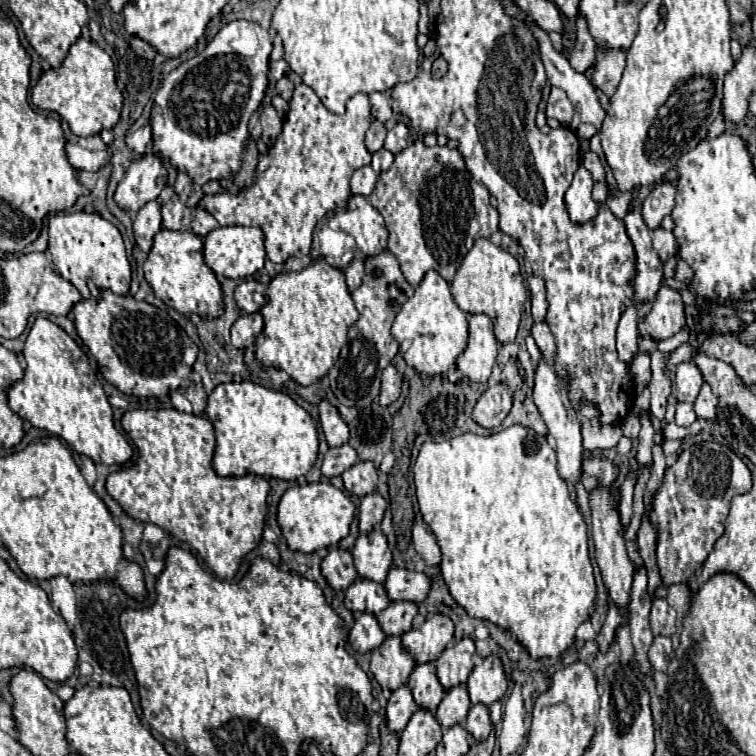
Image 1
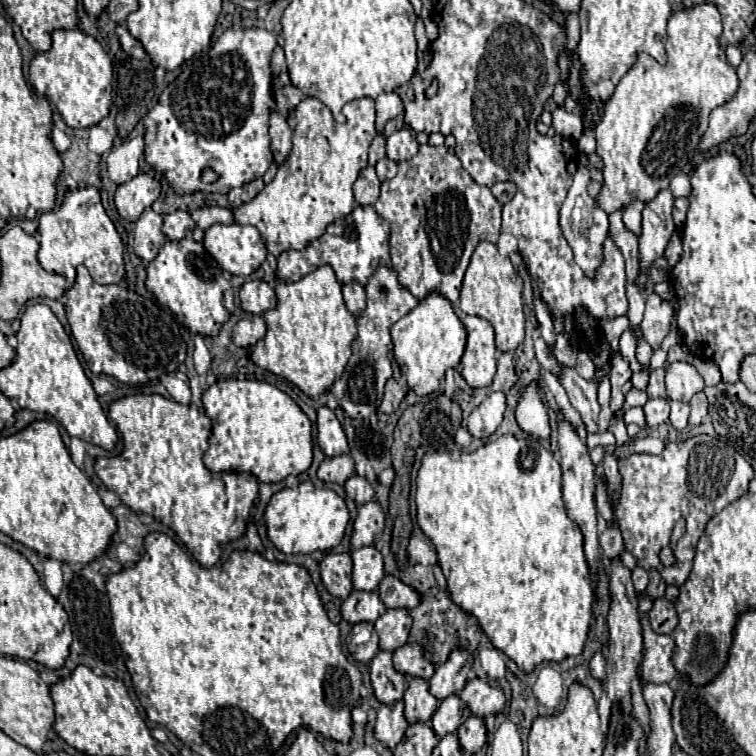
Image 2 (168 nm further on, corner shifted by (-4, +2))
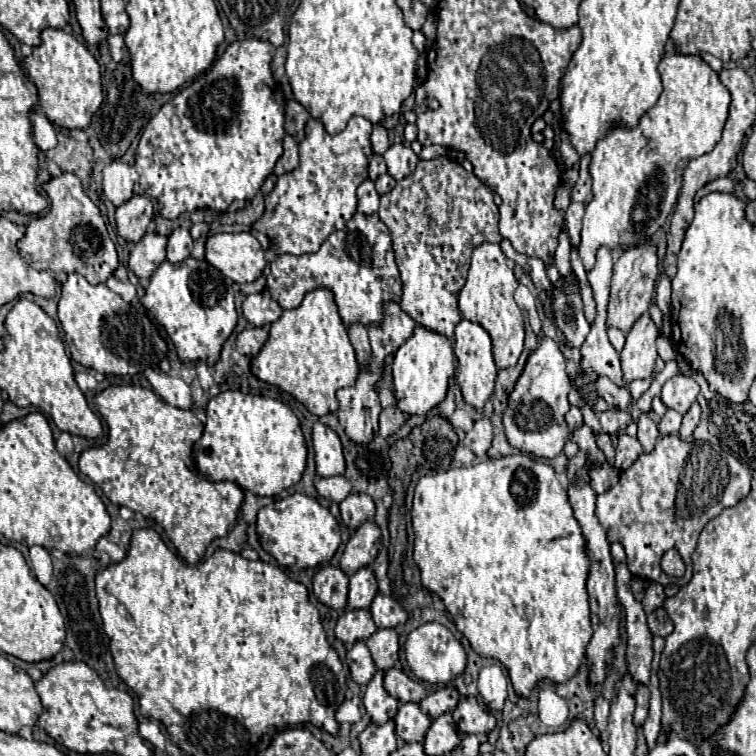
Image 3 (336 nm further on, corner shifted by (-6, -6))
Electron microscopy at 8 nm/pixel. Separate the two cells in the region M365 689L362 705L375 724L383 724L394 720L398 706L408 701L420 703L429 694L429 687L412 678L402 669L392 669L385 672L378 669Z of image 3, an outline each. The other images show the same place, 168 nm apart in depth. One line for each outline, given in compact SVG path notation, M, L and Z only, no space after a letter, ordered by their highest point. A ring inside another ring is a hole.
M395 667L385 672L384 689L387 690L389 695L395 697L400 704L408 701L420 703L420 701L427 698L430 691L424 682L410 677L402 669L396 669Z
M378 669L365 689L362 705L375 724L383 724L387 720L394 720L400 702L389 695L384 689L384 669Z

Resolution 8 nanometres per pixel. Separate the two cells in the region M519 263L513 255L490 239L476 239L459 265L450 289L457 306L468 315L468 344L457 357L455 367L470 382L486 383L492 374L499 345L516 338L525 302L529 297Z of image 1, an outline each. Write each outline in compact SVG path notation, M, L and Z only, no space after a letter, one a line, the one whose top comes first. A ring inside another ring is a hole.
M479 238L463 258L450 282L453 299L463 312L467 315L489 315L499 345L516 338L520 320L524 316L523 304L529 297L519 266L517 259L505 249L495 245L490 239Z
M468 315L468 344L457 357L455 367L470 382L486 383L492 374L498 354L493 323L489 315Z

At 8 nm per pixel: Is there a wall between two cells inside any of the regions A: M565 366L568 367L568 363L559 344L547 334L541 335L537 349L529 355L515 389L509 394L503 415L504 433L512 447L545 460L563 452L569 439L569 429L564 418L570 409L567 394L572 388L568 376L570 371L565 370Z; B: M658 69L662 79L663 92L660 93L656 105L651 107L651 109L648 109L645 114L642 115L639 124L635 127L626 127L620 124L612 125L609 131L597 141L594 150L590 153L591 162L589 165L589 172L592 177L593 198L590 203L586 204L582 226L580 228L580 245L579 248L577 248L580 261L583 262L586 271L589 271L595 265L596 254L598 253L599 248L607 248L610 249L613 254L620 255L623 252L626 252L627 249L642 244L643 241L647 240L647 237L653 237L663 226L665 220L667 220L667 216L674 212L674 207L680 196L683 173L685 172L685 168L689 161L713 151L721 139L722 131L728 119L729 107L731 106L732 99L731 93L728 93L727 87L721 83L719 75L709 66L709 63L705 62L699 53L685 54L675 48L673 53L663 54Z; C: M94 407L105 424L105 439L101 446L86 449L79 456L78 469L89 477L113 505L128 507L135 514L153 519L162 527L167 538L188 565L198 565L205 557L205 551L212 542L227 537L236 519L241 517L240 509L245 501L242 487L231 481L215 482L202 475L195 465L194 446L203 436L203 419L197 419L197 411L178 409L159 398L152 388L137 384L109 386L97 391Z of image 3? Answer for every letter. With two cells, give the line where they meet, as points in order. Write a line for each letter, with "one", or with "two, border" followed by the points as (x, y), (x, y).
A: one
B: one
C: one

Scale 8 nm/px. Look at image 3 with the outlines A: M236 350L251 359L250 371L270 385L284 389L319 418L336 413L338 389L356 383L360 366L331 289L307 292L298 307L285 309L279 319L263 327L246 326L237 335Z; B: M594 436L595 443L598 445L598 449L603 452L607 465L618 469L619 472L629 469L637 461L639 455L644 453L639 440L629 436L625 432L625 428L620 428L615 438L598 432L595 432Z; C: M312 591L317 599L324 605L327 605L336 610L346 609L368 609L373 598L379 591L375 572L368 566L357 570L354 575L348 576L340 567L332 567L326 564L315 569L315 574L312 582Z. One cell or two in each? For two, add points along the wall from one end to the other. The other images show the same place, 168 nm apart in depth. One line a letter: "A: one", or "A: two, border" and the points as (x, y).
A: two, border (269, 326), (266, 340), (261, 348), (250, 358)
B: two, border (614, 438), (615, 453), (615, 467)
C: two, border (349, 576), (347, 592), (346, 608)

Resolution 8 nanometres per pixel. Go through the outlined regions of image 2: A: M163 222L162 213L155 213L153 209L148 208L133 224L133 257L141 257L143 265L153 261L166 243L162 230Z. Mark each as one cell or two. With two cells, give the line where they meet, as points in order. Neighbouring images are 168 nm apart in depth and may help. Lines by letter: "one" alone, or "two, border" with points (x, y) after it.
A: one

